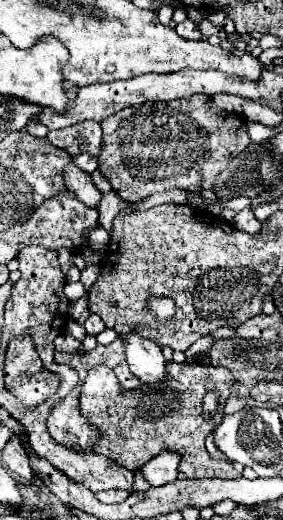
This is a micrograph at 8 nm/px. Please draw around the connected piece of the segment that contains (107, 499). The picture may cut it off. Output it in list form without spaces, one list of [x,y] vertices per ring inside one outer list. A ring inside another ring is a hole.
[[[106,490],[106,492],[96,492],[96,498],[104,504],[118,504],[122,502],[130,492],[126,490]]]

